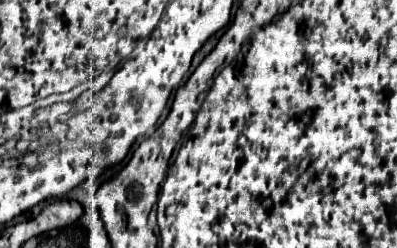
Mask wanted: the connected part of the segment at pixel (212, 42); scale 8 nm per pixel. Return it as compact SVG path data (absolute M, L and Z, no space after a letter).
M220 30L216 32L206 41L202 48L196 52L192 59L189 72L194 72L201 61L214 49L224 32L225 30Z

